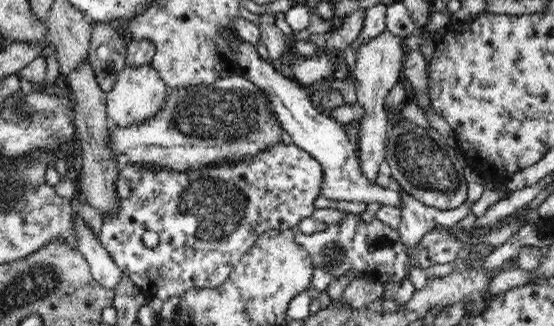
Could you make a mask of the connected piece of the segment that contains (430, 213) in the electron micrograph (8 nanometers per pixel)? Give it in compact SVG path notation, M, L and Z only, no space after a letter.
M403 188L397 192L400 192L403 198L403 200L401 200L400 209L402 217L398 233L401 242L408 250L413 250L415 244L419 244L419 240L421 240L433 227L437 225L451 227L461 222L465 216L471 213L472 204L469 200L453 210L442 211L429 208L420 200L409 195L407 191L403 191Z

